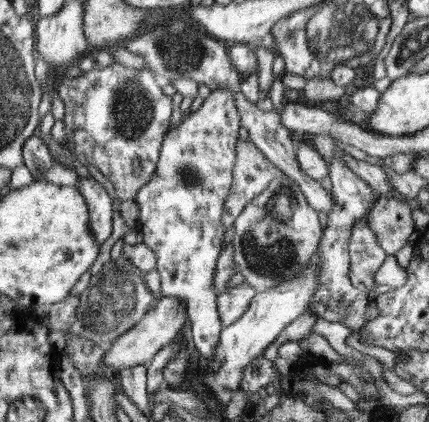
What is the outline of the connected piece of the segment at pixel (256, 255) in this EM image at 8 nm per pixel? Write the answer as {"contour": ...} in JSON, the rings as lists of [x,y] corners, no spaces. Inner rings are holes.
{"contour":[[[286,175],[275,178],[234,222],[232,262],[234,270],[243,275],[243,282],[261,293],[307,271],[324,234],[317,216],[297,183]]]}

